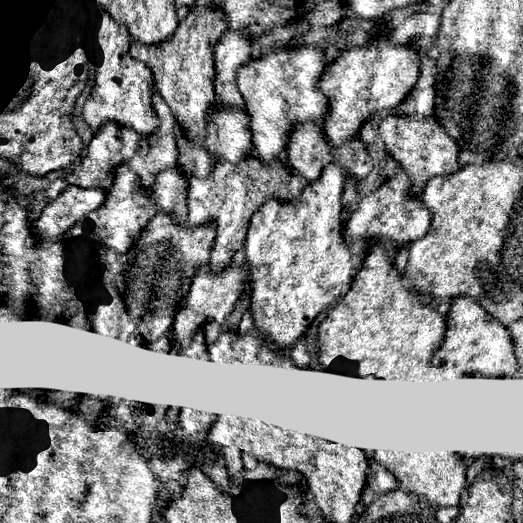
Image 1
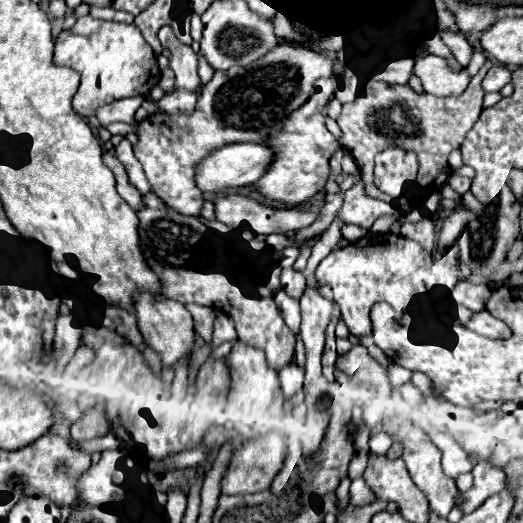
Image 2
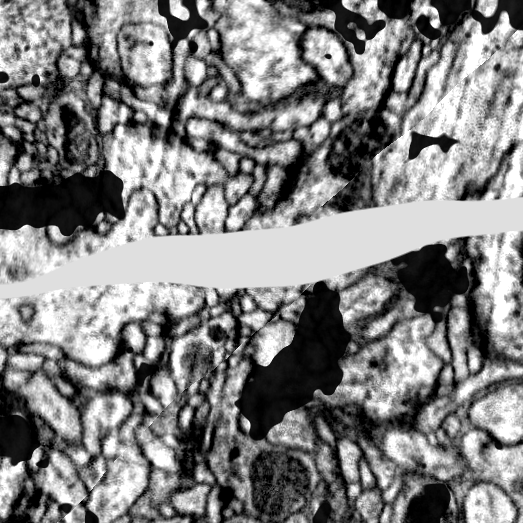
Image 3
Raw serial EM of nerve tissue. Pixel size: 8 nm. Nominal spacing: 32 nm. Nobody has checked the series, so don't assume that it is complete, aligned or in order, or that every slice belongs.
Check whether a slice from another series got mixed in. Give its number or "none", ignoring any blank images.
1

